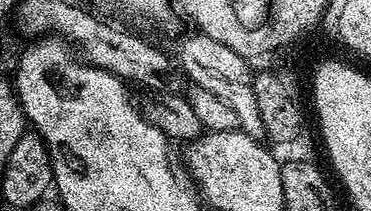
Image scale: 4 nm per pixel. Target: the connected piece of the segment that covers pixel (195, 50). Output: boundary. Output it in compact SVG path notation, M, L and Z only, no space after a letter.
M192 33L177 47L175 53L176 64L180 70L189 74L190 84L205 88L215 97L224 99L227 105L235 111L238 128L247 133L255 140L263 141L266 138L263 129L263 119L260 116L259 105L255 107L241 107L241 103L253 103L255 93L253 92L253 76L255 74L250 60L243 58L235 49L227 49L227 45L222 45L220 41L215 41L215 37L207 37L200 33Z

